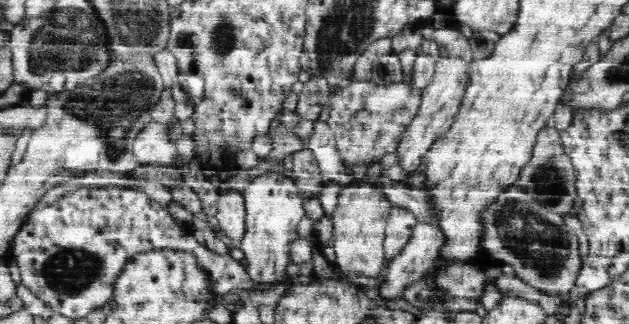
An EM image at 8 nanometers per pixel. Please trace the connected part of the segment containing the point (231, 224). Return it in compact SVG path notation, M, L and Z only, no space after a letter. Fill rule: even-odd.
M236 190L223 192L217 202L217 219L220 230L232 240L241 240L245 235L247 208L243 193Z

